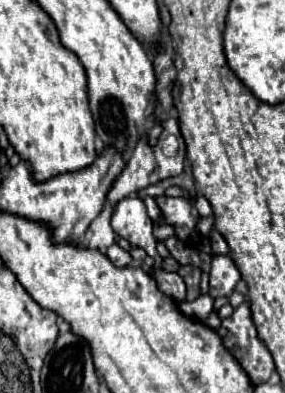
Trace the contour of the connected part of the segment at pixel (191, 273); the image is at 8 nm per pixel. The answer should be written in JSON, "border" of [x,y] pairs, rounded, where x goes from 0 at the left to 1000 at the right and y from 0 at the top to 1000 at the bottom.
{"border":[[[653,674],[653,679],[632,679],[625,695],[639,700],[639,710],[653,715],[653,730],[660,730],[653,766],[681,766],[688,756],[702,756],[702,746],[695,746],[695,720],[702,720],[702,695],[709,695],[709,690],[702,690],[695,679]]]}

